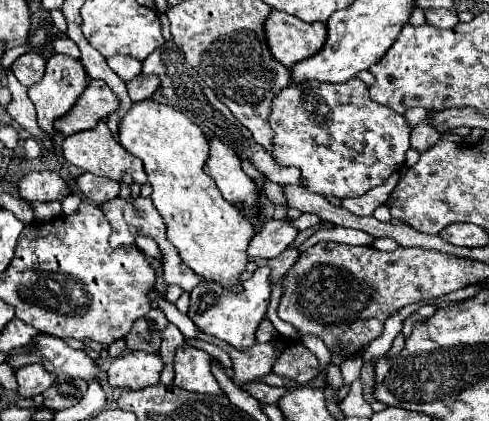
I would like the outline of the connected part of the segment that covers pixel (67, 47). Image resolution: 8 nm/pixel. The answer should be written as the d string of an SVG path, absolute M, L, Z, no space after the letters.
M65 37L65 39L55 39L55 49L57 49L57 53L65 53L65 55L71 55L71 57L75 57L75 59L79 59L81 57L81 51L79 51L79 47L77 47L77 43L73 41L73 39L69 39L69 37Z

